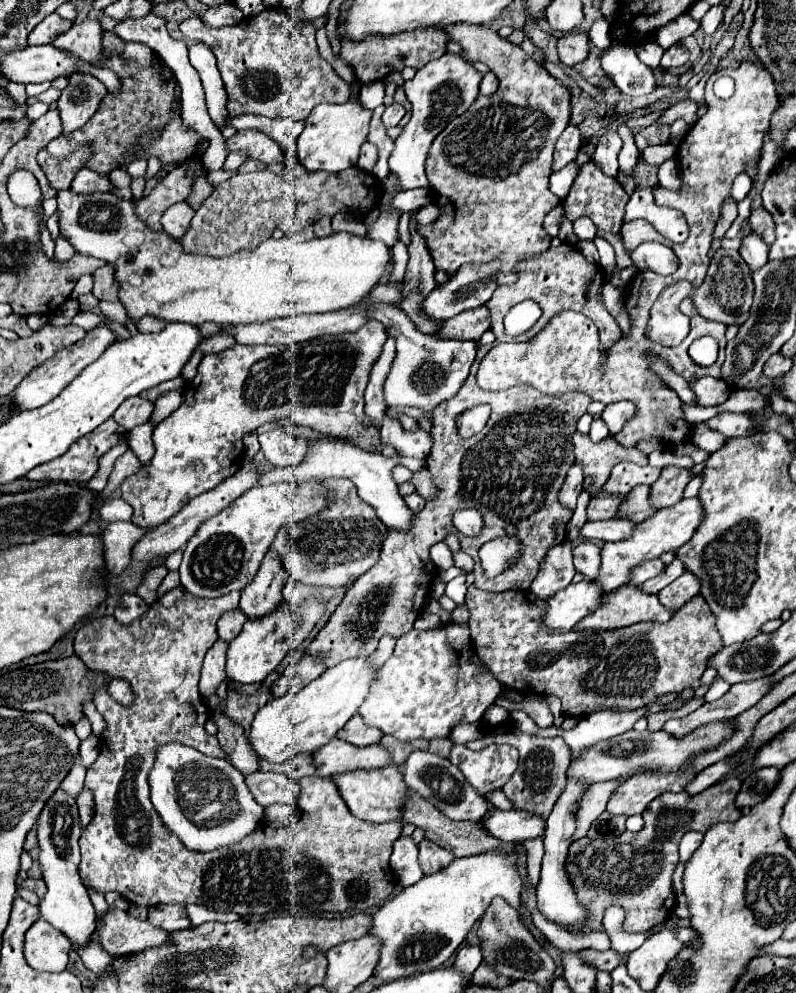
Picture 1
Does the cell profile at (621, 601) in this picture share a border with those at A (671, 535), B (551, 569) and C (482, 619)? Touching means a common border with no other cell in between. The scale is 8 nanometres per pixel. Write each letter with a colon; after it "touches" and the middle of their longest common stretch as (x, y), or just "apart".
A: touches (617, 588)
B: apart
C: touches (624, 626)

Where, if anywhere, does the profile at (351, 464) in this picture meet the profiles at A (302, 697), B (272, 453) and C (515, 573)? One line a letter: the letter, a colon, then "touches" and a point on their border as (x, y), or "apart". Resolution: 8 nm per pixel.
A: apart
B: touches (298, 464)
C: touches (406, 530)

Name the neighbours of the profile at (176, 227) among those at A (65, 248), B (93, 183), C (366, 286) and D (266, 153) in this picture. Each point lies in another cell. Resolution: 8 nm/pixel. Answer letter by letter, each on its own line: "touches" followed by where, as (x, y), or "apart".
A: apart
B: apart
C: touches (169, 235)
D: apart

